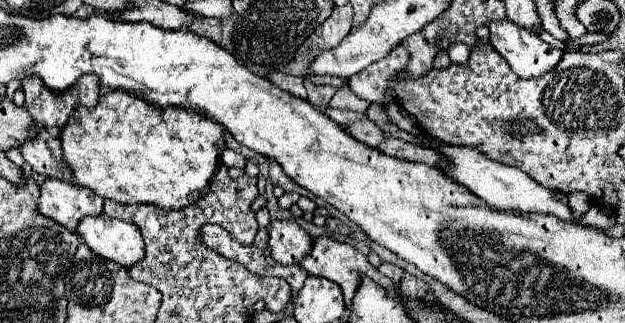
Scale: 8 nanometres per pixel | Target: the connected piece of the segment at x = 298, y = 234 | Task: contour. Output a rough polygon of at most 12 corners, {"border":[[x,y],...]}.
{"border":[[274,221],[268,247],[280,265],[296,265],[312,251],[296,221]]}

